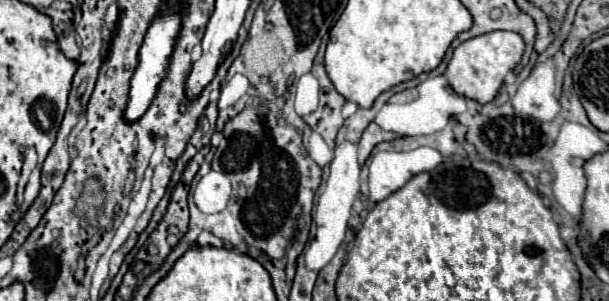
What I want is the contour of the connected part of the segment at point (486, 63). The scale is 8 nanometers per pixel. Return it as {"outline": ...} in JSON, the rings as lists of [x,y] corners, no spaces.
{"outline":[[[511,31],[485,33],[483,37],[473,37],[471,41],[463,41],[453,51],[453,57],[445,69],[445,79],[449,81],[449,85],[457,95],[479,103],[489,103],[503,85],[505,75],[511,69],[515,69],[515,65],[521,61],[523,49],[525,49],[523,39]]]}

